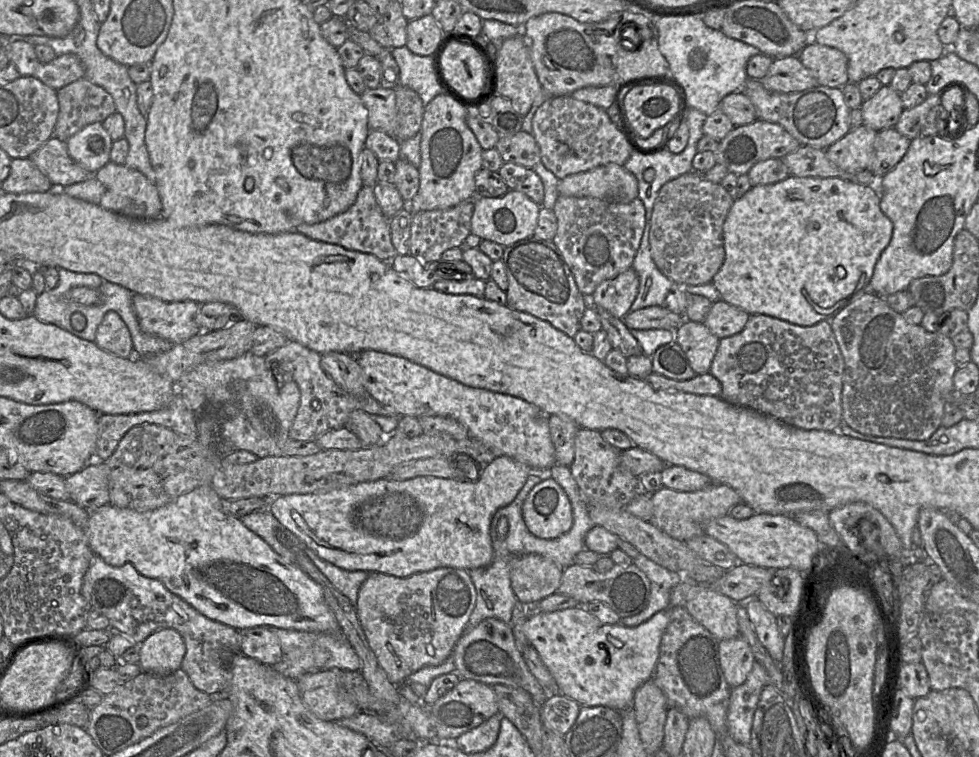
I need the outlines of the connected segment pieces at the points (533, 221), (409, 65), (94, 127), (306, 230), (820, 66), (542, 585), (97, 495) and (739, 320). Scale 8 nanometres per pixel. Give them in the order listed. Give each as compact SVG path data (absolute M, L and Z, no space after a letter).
M511 189L499 197L475 197L471 233L507 247L534 236L541 207L524 193Z
M406 46L392 48L391 54L400 70L399 84L415 91L424 107L442 94L432 70L430 56L415 55Z
M101 122L85 126L66 143L70 157L91 174L110 162L113 141Z
M363 185L355 202L346 211L323 222L303 223L297 227L296 232L314 240L340 245L348 250L373 254L385 262L389 262L397 254L391 240L390 219L382 212L373 187L366 185Z
M810 39L797 56L802 64L816 78L819 86L842 89L847 83L849 83L847 72L848 59L840 50L820 45Z
M538 554L512 558L510 581L517 601L531 607L557 592L563 570L553 560Z
M96 459L65 477L69 499L89 511L109 504L109 467Z
M723 299L713 302L703 323L719 339L741 332L750 314Z

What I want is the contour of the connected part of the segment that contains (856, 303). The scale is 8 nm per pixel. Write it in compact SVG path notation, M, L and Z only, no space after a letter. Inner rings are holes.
M863 292L845 307L838 311L830 320L830 324L844 358L844 373L842 387L842 421L854 430L871 436L892 437L916 441L928 440L941 426L945 415L945 404L955 392L954 375L958 369L955 363L956 347L952 339L941 332L928 332L921 324L912 325L906 322L903 315L893 310L884 297L875 293Z

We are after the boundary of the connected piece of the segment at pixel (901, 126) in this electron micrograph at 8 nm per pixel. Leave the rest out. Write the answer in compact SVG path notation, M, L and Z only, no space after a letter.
M947 87L941 93L928 95L923 103L914 108L904 109L895 125L895 129L910 140L923 135L931 110L941 105L942 94L949 88Z

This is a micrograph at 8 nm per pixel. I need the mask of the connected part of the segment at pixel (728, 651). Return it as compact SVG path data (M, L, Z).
M738 636L721 640L718 651L724 677L730 688L736 688L746 680L755 662L751 647Z

